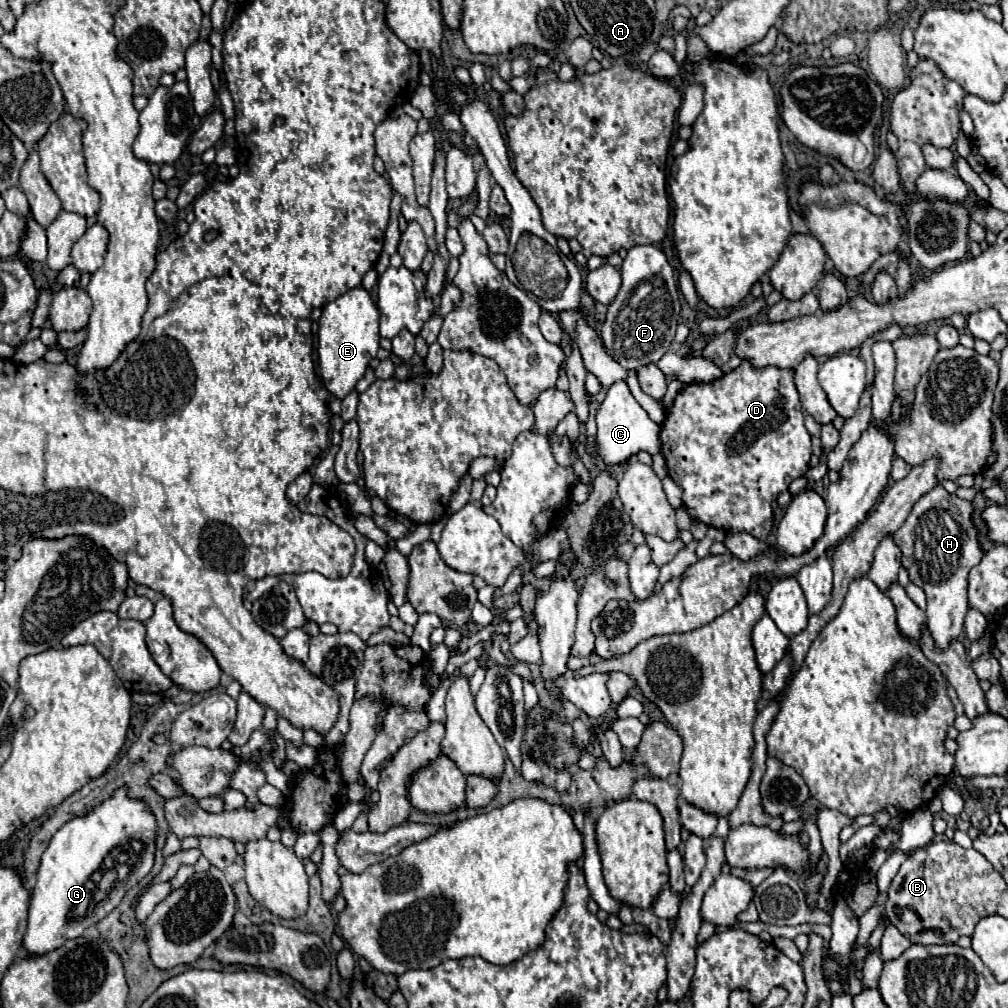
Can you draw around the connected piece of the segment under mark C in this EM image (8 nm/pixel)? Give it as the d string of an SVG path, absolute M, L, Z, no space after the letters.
M618 381L606 391L606 399L602 401L596 413L596 425L598 425L598 453L610 467L626 463L640 449L646 449L650 455L660 453L660 425L656 425L648 417L648 413L638 405L626 381Z

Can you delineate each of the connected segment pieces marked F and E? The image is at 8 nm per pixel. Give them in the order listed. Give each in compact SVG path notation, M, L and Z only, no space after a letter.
M636 245L628 251L624 265L622 265L622 287L616 295L616 299L608 307L606 321L600 329L600 337L604 341L606 351L624 367L624 369L640 369L642 365L656 363L664 351L670 349L674 341L674 331L678 325L680 315L680 299L678 299L678 287L674 281L674 269L668 263L662 249L656 245Z
M354 287L322 307L322 315L318 319L320 375L326 389L334 397L344 399L356 387L356 383L364 377L364 371L370 359L376 357L376 351L380 349L378 317L380 317L380 311L364 287Z

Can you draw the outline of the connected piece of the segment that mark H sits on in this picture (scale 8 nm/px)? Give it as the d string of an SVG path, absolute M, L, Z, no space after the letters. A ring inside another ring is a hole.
M936 485L914 503L908 519L894 533L894 543L902 551L902 567L908 571L910 581L926 593L926 621L938 651L948 649L948 645L964 631L964 615L968 611L968 571L982 559L970 513L970 501L958 499L956 495L946 493L942 485Z

